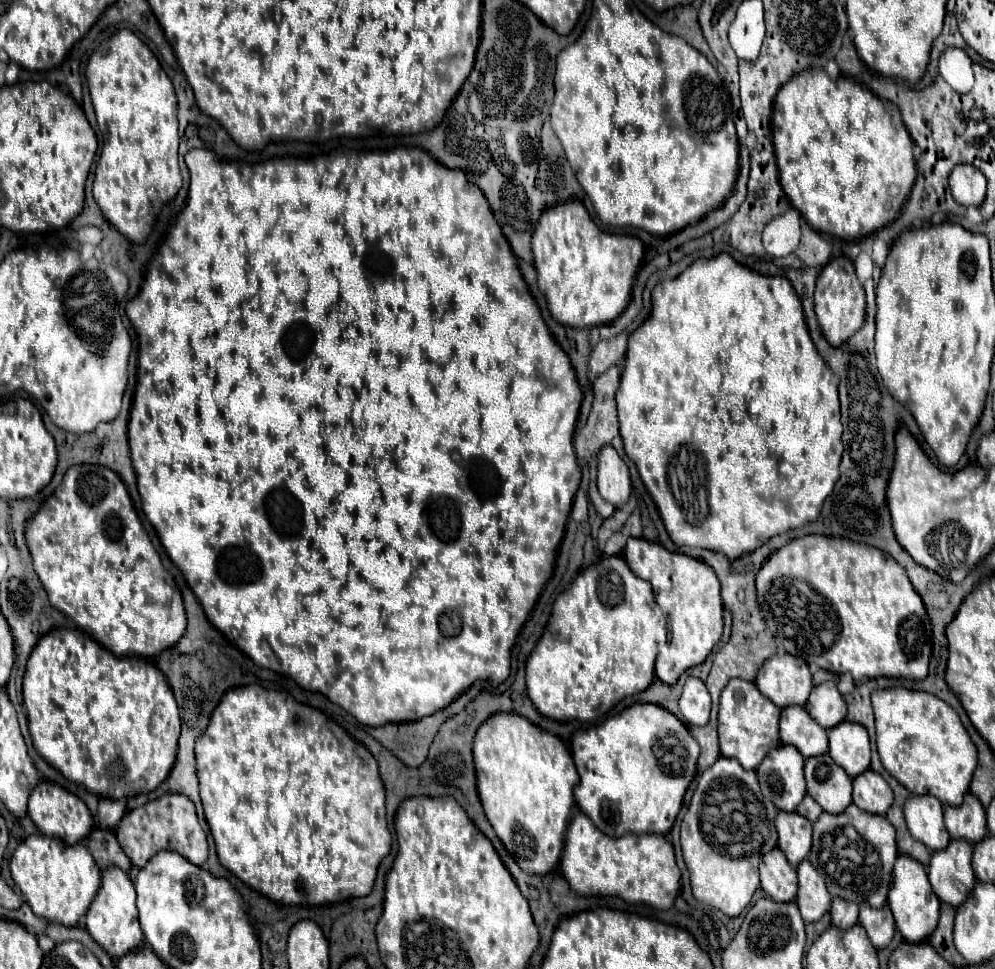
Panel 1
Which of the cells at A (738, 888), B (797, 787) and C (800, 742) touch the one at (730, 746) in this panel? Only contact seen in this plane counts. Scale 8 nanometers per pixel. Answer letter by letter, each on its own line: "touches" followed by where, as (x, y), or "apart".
A: touches (738, 762)
B: touches (765, 755)
C: touches (779, 727)

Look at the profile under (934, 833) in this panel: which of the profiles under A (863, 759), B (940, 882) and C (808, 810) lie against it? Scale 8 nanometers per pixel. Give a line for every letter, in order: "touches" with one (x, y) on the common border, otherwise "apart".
A: apart
B: touches (944, 848)
C: apart

